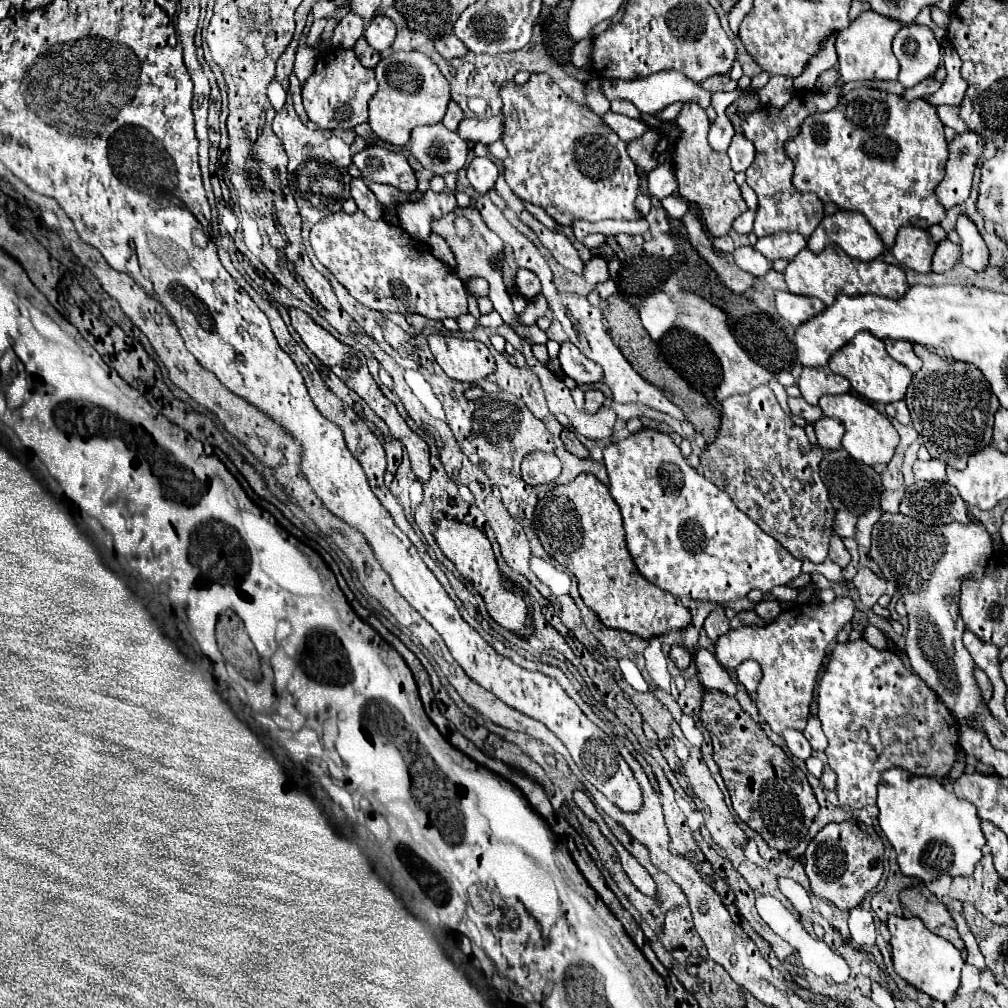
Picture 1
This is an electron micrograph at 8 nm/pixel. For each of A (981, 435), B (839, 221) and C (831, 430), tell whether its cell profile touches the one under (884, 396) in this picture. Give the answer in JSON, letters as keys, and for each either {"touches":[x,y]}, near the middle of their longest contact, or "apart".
{"A":{"touches":[908,386]},"B":"apart","C":"apart"}

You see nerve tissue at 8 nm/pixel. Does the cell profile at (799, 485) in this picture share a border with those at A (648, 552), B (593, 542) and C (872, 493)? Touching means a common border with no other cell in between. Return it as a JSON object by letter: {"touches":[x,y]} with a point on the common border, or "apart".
{"A":{"touches":[751,517]},"B":"apart","C":{"touches":[823,482]}}

